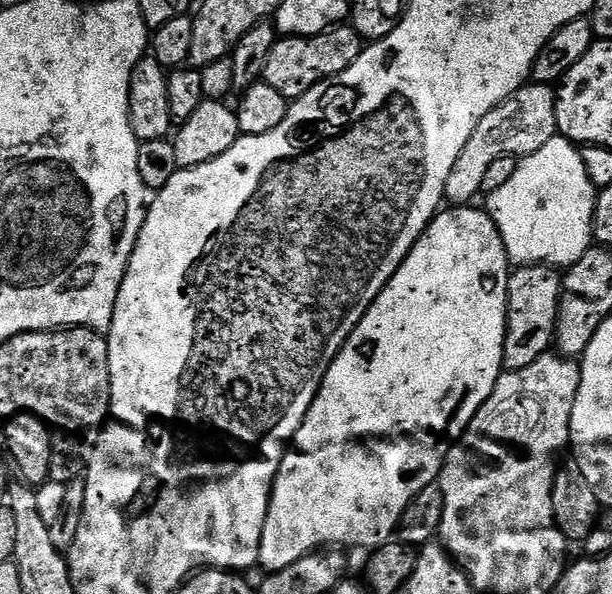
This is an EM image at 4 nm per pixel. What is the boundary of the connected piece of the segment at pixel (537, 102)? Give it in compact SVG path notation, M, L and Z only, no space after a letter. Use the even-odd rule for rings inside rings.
M527 84L522 86L508 100L504 100L488 116L476 124L476 132L468 136L468 144L464 144L464 152L456 156L456 164L452 164L452 172L448 175L448 184L446 185L445 201L451 207L464 206L475 201L474 197L482 194L482 185L484 176L488 173L488 164L505 154L512 154L515 158L521 160L526 155L544 148L548 140L552 140L558 134L558 125L556 124L556 90L550 84Z

